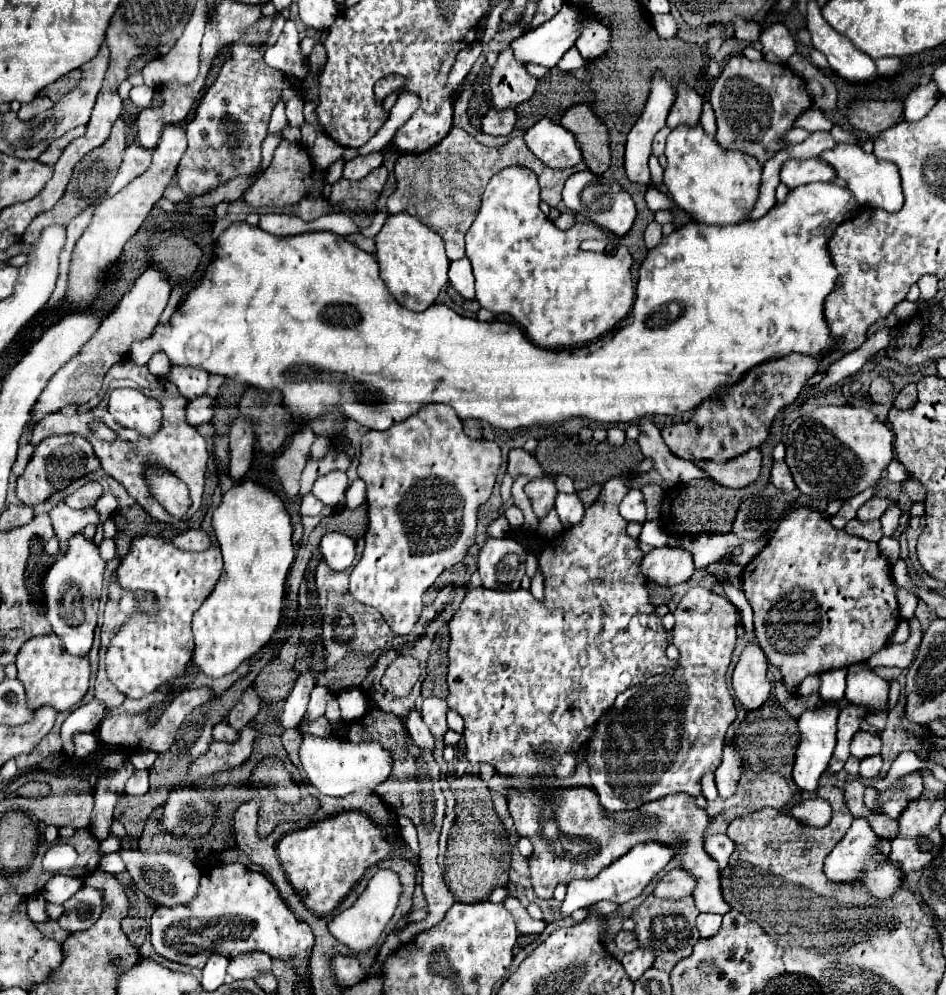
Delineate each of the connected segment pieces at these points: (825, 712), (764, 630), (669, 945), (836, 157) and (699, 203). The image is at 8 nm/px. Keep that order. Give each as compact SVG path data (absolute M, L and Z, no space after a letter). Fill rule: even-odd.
M832 702L832 704L822 704L816 710L806 710L798 718L800 740L796 746L796 760L794 760L794 770L792 770L792 778L798 788L802 788L802 790L816 790L818 788L818 780L820 780L822 772L826 770L830 756L834 752L834 746L836 746L838 714L840 714L840 706Z
M796 508L792 510L780 524L778 530L772 534L772 538L768 540L768 544L764 546L764 550L758 554L758 558L754 558L746 568L744 568L744 580L742 580L742 588L746 598L750 600L752 608L754 608L754 636L758 638L760 648L764 650L764 654L768 656L768 660L782 672L782 680L790 686L796 688L806 676L810 674L822 674L834 668L848 668L852 664L858 662L866 662L874 652L882 650L888 642L890 636L894 634L898 622L900 622L900 614L898 614L898 600L896 600L896 586L894 586L894 578L892 578L892 570L890 564L880 556L878 544L862 540L858 536L850 536L844 530L836 530L828 518L824 518L820 512L812 510L812 508Z
M648 896L640 908L634 910L632 920L636 922L636 936L640 942L640 948L650 948L656 956L654 968L670 972L676 962L688 958L692 954L694 944L698 942L700 934L696 928L696 916L698 908L694 906L694 900L682 898L682 900L658 900L656 896Z
M838 144L834 150L826 150L820 154L838 174L838 178L846 180L848 190L858 198L862 206L868 208L882 208L886 212L898 212L904 206L904 194L900 184L900 172L894 162L886 162L876 158L874 154L866 154L856 144Z
M702 126L674 128L667 138L664 154L668 156L664 184L678 208L704 224L724 226L746 220L758 200L762 176L762 166L754 158L722 150L714 138L706 136Z

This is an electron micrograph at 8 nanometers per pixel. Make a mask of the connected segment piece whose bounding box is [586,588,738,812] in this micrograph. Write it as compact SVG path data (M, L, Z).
M690 588L678 604L676 626L672 630L672 644L680 650L680 666L674 672L652 676L650 680L622 692L614 706L598 720L592 738L588 740L588 766L600 804L608 812L636 810L646 802L664 798L668 794L686 792L700 794L700 780L706 772L714 772L722 762L724 738L730 724L736 720L736 704L726 684L726 672L732 662L736 644L738 610L726 598L706 588Z

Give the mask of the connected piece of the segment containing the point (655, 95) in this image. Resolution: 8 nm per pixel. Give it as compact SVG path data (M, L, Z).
M656 76L652 82L652 94L648 98L646 110L630 130L626 140L624 168L626 168L626 176L632 182L650 184L648 156L652 152L652 138L666 124L666 116L672 108L672 102L674 102L674 94L670 84L660 76Z

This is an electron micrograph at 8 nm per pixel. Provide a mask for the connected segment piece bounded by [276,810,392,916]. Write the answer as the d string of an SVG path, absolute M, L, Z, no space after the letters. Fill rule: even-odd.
M354 810L340 812L338 816L326 818L314 826L286 834L278 840L276 852L286 878L300 894L306 908L324 916L346 898L370 866L392 856L392 844L366 814Z

